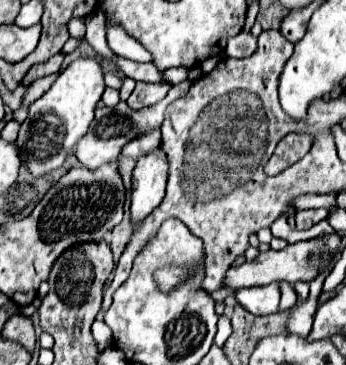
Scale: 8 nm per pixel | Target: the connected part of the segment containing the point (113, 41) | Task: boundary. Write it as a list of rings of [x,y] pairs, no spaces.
[[[108,20],[106,21],[106,40],[110,50],[124,58],[130,58],[136,62],[152,62],[152,54],[140,42],[130,38],[120,25],[112,25]]]

